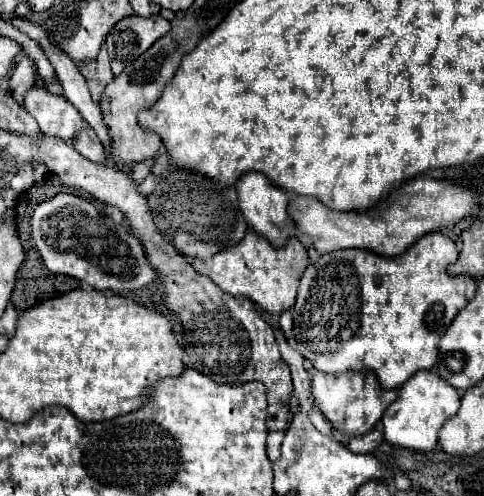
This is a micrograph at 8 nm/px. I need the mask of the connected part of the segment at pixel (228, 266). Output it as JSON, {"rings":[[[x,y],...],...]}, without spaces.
{"rings":[[[249,230],[233,248],[221,250],[209,260],[193,258],[191,264],[199,274],[209,276],[221,290],[233,296],[245,296],[269,314],[281,314],[295,304],[297,286],[309,264],[309,256],[307,248],[295,236],[289,240],[289,244],[285,244],[285,248],[273,248],[265,236],[257,236],[257,232]]]}

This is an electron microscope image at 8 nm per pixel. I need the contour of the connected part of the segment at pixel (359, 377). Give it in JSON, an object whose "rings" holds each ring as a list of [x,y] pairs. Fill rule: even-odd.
{"rings":[[[349,370],[339,374],[313,374],[313,396],[319,404],[323,416],[333,424],[333,428],[353,436],[353,434],[367,434],[375,428],[375,424],[381,420],[383,412],[389,408],[389,404],[397,398],[397,390],[385,390],[379,388],[379,380],[375,372],[371,370]]]}

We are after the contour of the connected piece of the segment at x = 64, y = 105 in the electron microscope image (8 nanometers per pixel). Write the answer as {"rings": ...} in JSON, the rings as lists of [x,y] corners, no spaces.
{"rings":[[[39,82],[25,92],[23,108],[37,120],[45,136],[57,136],[71,142],[83,128],[83,116],[63,96],[47,92]]]}

